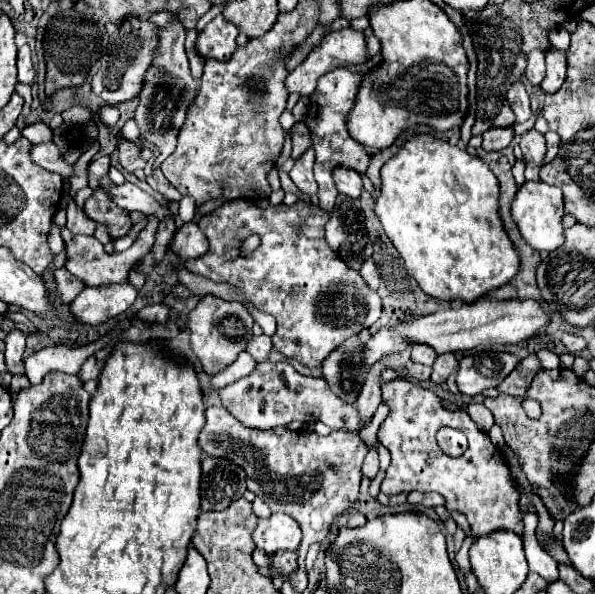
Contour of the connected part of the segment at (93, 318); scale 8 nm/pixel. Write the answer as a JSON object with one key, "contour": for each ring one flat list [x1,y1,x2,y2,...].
{"contour":[[127,282,119,286,85,288,71,304,71,316,83,326,99,326,123,314,135,302,137,290]]}

